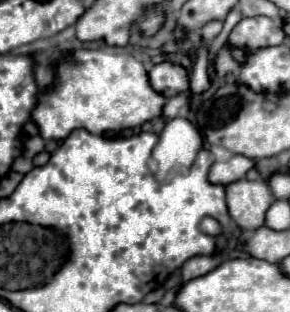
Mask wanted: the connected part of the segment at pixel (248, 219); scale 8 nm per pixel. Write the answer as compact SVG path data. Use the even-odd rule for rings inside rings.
M235 181L225 187L229 217L241 231L255 231L265 225L265 213L273 205L273 195L265 181Z

